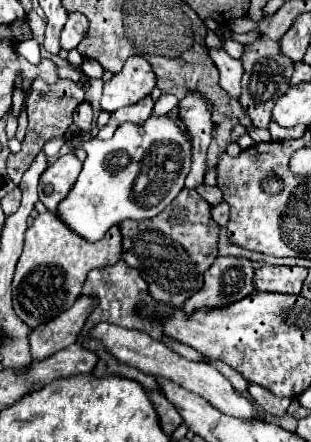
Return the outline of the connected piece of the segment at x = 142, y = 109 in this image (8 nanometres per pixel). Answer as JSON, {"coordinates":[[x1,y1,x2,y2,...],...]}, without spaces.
{"coordinates":[[151,95,143,97,141,101,125,107,125,109,115,111,115,113,111,115,109,123,99,129,99,139,111,139,113,133,115,133,115,129,117,129,119,125,127,123,127,121,131,121,131,123,143,123,143,121,151,115,151,111,153,111,153,99,151,99]]}

